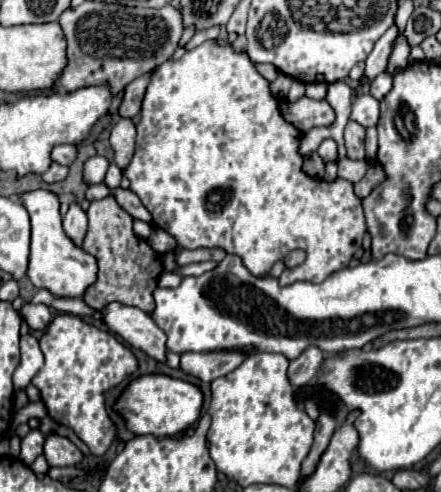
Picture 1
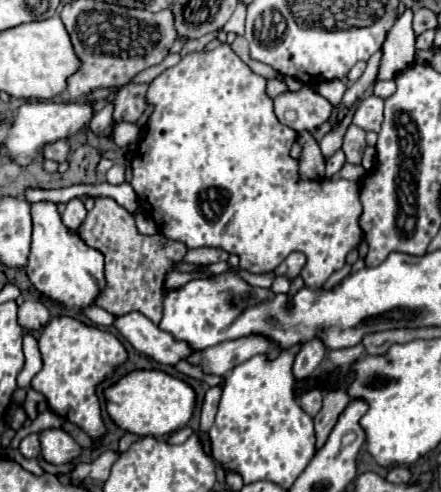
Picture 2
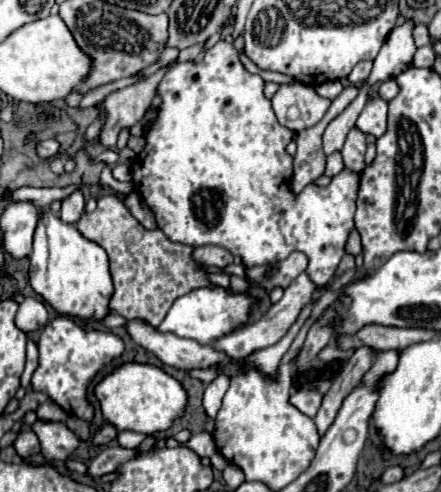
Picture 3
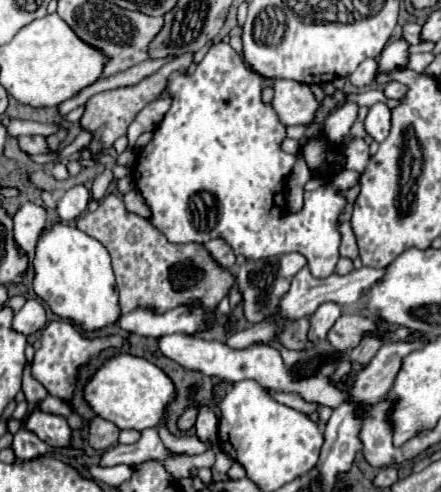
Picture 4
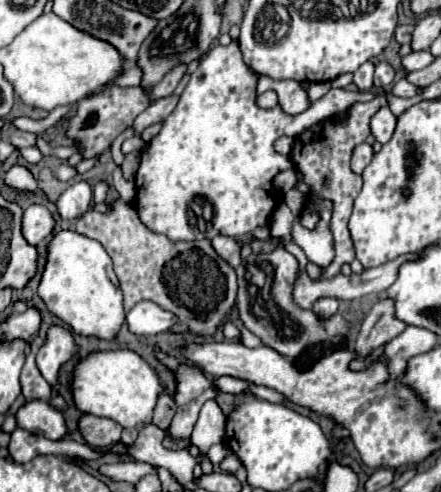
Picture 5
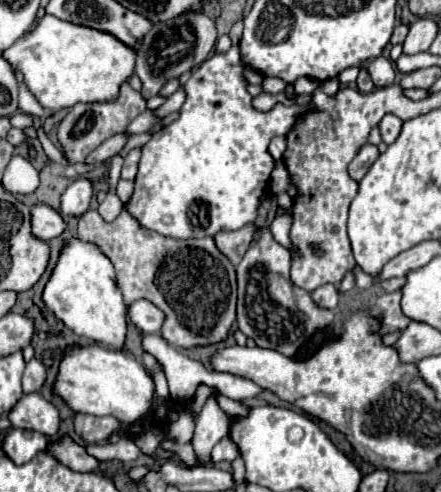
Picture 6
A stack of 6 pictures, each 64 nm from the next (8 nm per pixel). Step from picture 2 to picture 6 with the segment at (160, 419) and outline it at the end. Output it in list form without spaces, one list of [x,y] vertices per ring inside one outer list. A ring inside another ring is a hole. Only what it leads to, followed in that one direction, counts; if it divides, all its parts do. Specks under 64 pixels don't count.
[[[70,344],[62,350],[58,364],[58,376],[54,382],[54,394],[72,408],[72,412],[94,414],[94,416],[114,416],[126,424],[150,412],[150,398],[154,392],[154,382],[148,376],[142,362],[138,362],[128,352],[106,350],[102,344]]]

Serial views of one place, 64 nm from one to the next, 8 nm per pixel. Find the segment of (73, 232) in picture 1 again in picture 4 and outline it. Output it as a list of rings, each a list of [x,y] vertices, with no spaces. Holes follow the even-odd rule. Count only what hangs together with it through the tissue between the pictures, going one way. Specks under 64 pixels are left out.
[[[78,184],[74,188],[70,188],[68,192],[64,192],[64,196],[60,198],[58,202],[58,216],[62,220],[76,220],[86,208],[88,208],[88,202],[90,202],[90,192],[84,184]]]

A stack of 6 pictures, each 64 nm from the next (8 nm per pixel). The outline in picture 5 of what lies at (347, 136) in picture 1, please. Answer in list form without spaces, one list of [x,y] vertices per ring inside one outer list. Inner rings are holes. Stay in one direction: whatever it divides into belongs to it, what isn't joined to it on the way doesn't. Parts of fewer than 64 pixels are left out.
[[[362,142],[360,146],[356,146],[356,148],[354,148],[354,154],[352,154],[352,162],[350,162],[352,172],[354,172],[354,174],[362,174],[364,168],[370,164],[372,156],[374,156],[374,148],[372,148],[370,144]]]

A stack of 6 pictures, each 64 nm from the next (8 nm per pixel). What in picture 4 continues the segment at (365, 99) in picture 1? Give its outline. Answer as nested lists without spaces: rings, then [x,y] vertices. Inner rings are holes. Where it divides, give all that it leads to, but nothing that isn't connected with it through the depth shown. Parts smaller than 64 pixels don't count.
[[[378,102],[374,106],[370,106],[370,112],[364,120],[364,128],[366,132],[376,140],[376,142],[384,142],[388,138],[392,126],[392,116],[390,116],[390,108],[384,102]]]

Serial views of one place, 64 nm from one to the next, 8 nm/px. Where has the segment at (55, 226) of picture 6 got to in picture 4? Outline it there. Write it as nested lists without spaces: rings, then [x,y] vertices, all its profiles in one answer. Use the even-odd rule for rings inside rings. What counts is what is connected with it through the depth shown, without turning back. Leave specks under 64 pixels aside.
[[[32,202],[24,204],[14,214],[14,238],[16,238],[18,246],[24,252],[34,254],[36,240],[40,240],[40,232],[44,232],[46,226],[48,226],[46,210],[38,204],[32,204]]]

